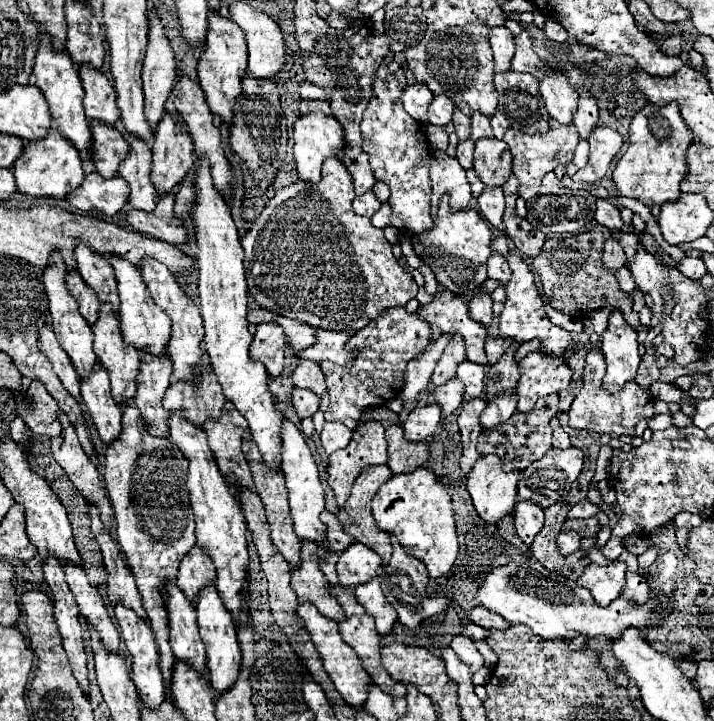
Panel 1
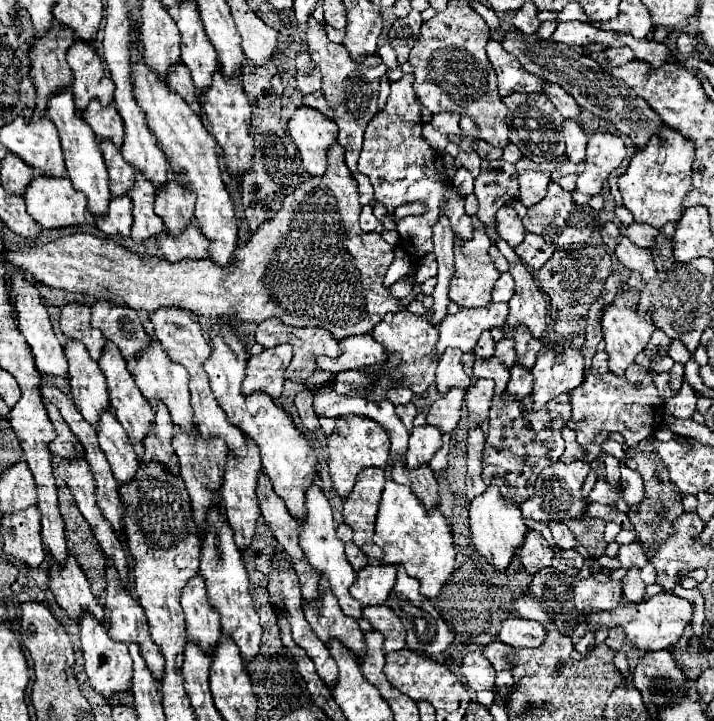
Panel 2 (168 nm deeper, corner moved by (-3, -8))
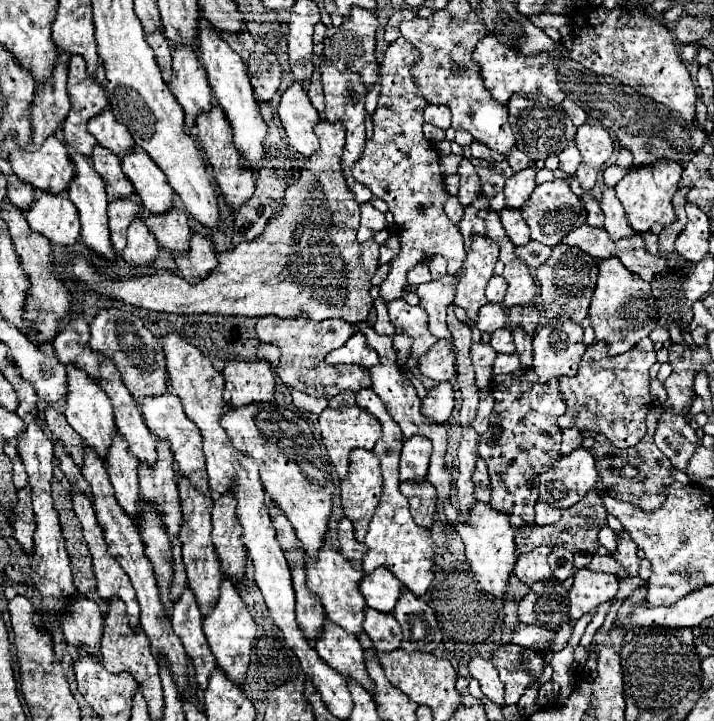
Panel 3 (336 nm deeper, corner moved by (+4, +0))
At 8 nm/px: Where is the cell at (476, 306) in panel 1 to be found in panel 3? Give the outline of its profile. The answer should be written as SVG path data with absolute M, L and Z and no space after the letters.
M475 342L471 346L471 360L473 360L473 368L475 368L475 384L479 390L489 386L491 380L491 370L493 370L493 360L495 360L497 352L491 348L491 344L485 342Z

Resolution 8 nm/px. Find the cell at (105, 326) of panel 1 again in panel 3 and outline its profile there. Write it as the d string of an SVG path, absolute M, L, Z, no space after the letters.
M107 358L101 362L99 386L113 404L117 430L127 440L129 450L135 454L139 462L145 462L149 468L153 468L157 462L157 442L155 438L151 438L151 432L147 430L143 416L139 414L139 406L133 402L129 390L123 386L119 372L115 370L115 364Z

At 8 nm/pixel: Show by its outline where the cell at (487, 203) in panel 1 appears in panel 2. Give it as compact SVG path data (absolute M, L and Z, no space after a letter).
M502 206L502 210L496 212L496 232L502 240L506 240L512 248L518 246L524 238L524 226L522 220L518 218L518 214L514 212L512 206Z

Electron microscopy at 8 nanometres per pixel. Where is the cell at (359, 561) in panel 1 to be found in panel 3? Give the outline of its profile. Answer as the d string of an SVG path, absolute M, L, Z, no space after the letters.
M375 570L373 574L367 574L361 580L361 592L367 600L367 606L373 610L381 610L385 614L391 614L399 596L401 596L403 584L389 572L389 570Z

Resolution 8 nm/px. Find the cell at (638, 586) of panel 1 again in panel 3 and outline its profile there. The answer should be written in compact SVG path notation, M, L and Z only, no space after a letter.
M621 532L617 538L617 550L613 556L621 566L625 566L629 570L631 576L637 576L637 568L639 568L639 556L637 556L637 544L629 538L627 532Z

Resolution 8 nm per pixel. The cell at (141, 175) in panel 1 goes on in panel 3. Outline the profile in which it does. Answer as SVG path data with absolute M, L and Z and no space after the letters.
M137 218L127 230L127 248L123 250L123 260L129 266L145 266L157 258L159 248L155 246L155 238L147 234L147 226L143 218Z

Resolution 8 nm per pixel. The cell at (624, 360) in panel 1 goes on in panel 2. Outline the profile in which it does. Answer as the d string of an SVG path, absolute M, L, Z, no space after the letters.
M622 290L618 292L614 304L610 304L604 310L602 316L602 332L604 332L604 342L606 342L606 352L608 352L608 368L616 376L624 376L624 370L634 364L636 356L646 348L652 332L654 332L654 322L650 316L638 316L636 306L638 306L638 290Z

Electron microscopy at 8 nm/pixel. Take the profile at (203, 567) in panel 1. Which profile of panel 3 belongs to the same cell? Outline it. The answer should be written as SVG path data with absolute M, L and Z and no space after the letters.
M187 588L181 596L181 600L173 606L173 614L171 614L171 624L175 634L181 638L193 668L195 668L195 680L197 680L197 688L205 690L207 682L211 678L211 674L215 672L217 664L215 658L207 646L203 628L201 628L201 614L199 614L199 606L195 604L195 596L193 592Z

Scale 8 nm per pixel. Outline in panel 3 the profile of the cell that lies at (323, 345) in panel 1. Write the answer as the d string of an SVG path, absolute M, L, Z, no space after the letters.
M355 332L353 338L347 340L347 344L337 350L331 350L331 354L327 354L325 358L327 364L361 364L365 368L371 368L379 362L379 356L373 348L367 346L363 334Z

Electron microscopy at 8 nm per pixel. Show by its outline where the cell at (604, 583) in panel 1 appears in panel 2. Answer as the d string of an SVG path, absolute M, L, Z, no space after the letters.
M594 578L578 580L574 586L576 610L614 610L622 602L622 586L614 580L596 582Z

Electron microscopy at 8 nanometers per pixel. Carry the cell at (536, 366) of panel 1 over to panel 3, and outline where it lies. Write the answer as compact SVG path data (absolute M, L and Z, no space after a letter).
M551 320L533 336L533 370L539 382L553 376L573 376L585 354L583 326L577 322Z

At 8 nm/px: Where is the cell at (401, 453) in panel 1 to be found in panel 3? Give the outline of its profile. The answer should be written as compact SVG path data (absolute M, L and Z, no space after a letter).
M401 482L401 494L409 500L413 520L431 530L435 522L435 488L429 482Z

